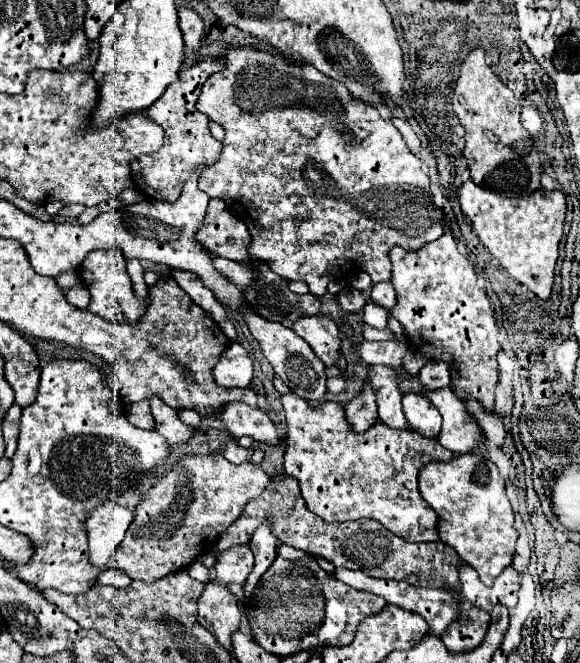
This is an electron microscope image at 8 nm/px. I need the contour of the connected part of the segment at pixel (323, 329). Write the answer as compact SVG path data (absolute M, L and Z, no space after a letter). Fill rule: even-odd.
M303 316L293 324L293 330L313 348L313 352L323 360L325 366L337 364L341 354L341 338L337 324L329 316Z

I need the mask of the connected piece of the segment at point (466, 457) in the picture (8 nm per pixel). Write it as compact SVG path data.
M477 452L457 454L449 462L429 462L419 472L419 490L437 514L439 540L449 544L461 562L479 574L483 584L493 584L493 580L512 565L519 538L515 514L505 494L505 480L497 466Z

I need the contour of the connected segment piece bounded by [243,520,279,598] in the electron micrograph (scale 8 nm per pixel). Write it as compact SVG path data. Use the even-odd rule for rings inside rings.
M265 520L265 522L255 530L249 546L251 546L253 554L255 554L255 566L253 566L251 576L247 578L247 582L245 582L245 586L243 586L245 598L251 598L253 588L257 586L257 582L259 582L259 578L265 574L265 570L273 564L275 554L277 554L279 540L271 534L271 530L269 530L269 520Z

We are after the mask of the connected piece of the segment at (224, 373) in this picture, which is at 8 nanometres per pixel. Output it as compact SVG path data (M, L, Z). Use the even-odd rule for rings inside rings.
M239 342L231 344L223 352L221 362L215 366L213 374L219 386L247 388L253 378L253 366L251 366L251 358L247 356L247 350Z

